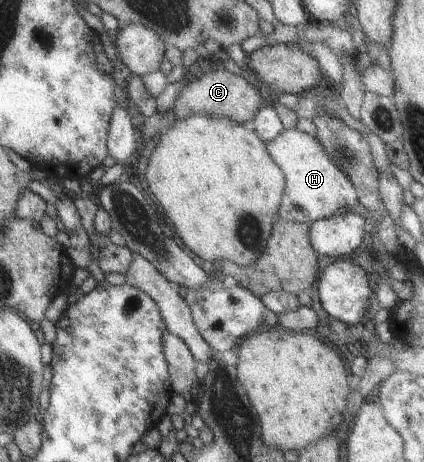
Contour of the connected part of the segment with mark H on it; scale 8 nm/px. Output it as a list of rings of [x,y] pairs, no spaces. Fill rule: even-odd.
[[[296,127],[284,129],[276,138],[266,142],[268,154],[284,174],[283,196],[278,220],[311,225],[316,220],[330,218],[340,208],[355,210],[359,206],[358,195],[350,178],[340,172],[328,154],[324,154],[321,141]]]

